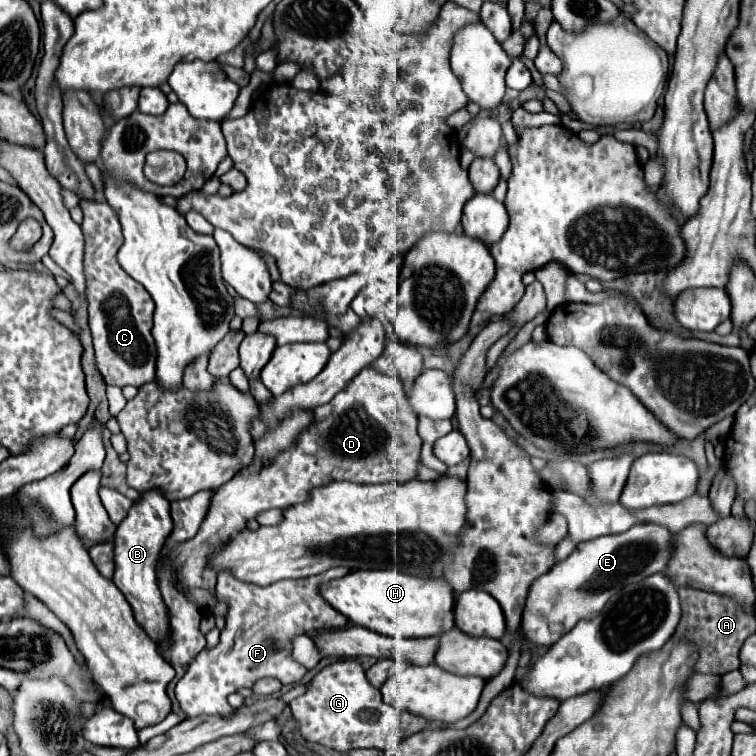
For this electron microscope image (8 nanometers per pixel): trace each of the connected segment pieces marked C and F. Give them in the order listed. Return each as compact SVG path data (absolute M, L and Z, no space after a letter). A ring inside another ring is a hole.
M81 201L85 235L85 275L89 299L89 329L95 345L95 361L107 385L141 387L155 379L155 341L151 337L155 303L147 289L131 279L117 263L117 249L123 243L121 223L109 203Z
M335 567L331 571L325 571L323 575L313 575L295 581L285 579L279 583L271 583L267 587L259 587L237 581L235 577L223 571L217 577L217 599L227 601L229 611L225 615L227 625L221 631L221 641L211 649L203 649L175 687L179 707L187 715L187 719L195 719L201 715L227 717L235 713L235 707L229 705L227 697L233 691L245 687L251 689L255 681L263 677L275 677L283 685L299 683L301 677L307 673L307 669L289 657L291 637L301 633L347 627L349 619L343 613L335 611L319 595L321 585L339 579L347 573L349 573L347 567ZM261 611L263 611L263 627L261 627Z

